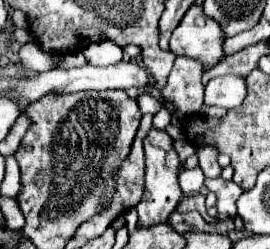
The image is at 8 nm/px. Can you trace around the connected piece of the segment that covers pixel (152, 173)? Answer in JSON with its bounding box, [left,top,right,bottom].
[135,128,183,226]

